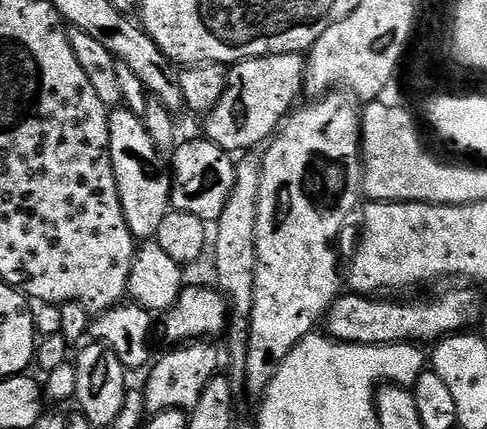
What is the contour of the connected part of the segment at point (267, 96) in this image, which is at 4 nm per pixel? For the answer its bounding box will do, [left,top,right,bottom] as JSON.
[205,53,306,155]

